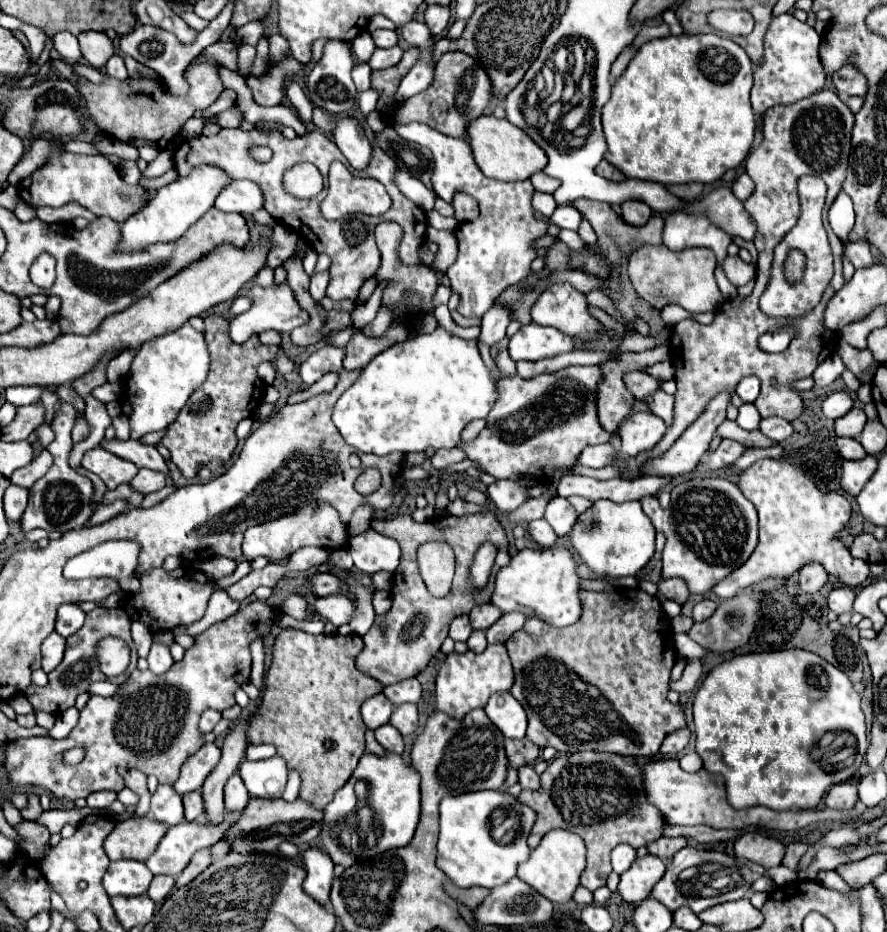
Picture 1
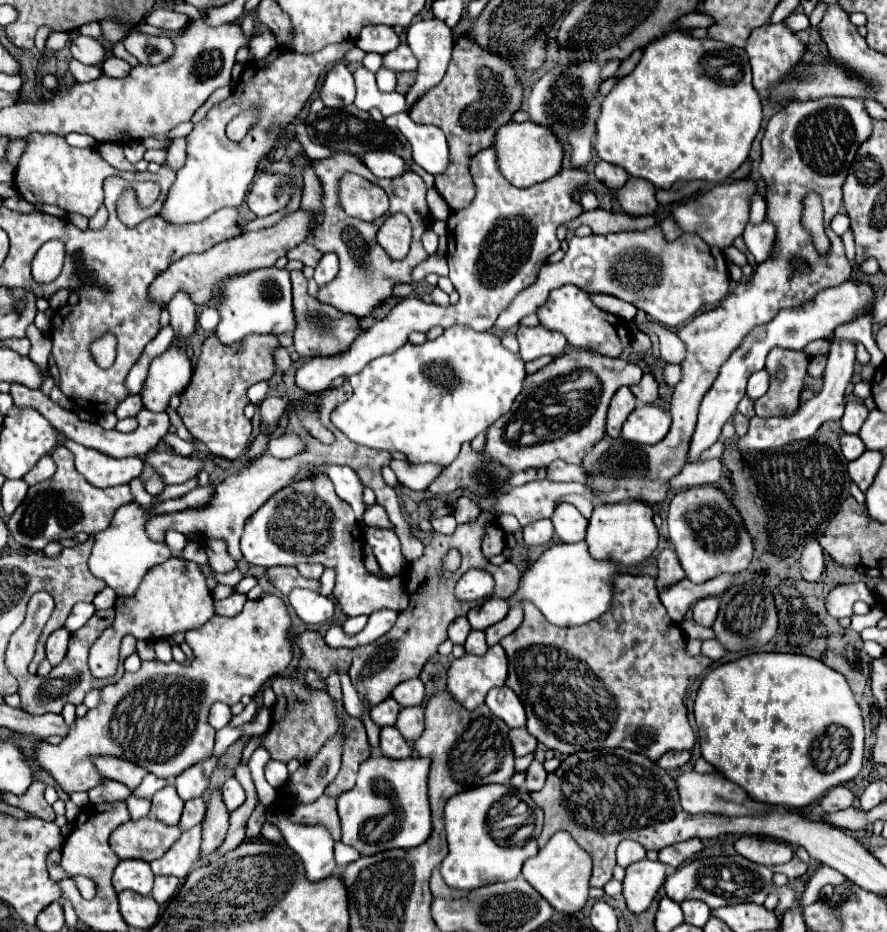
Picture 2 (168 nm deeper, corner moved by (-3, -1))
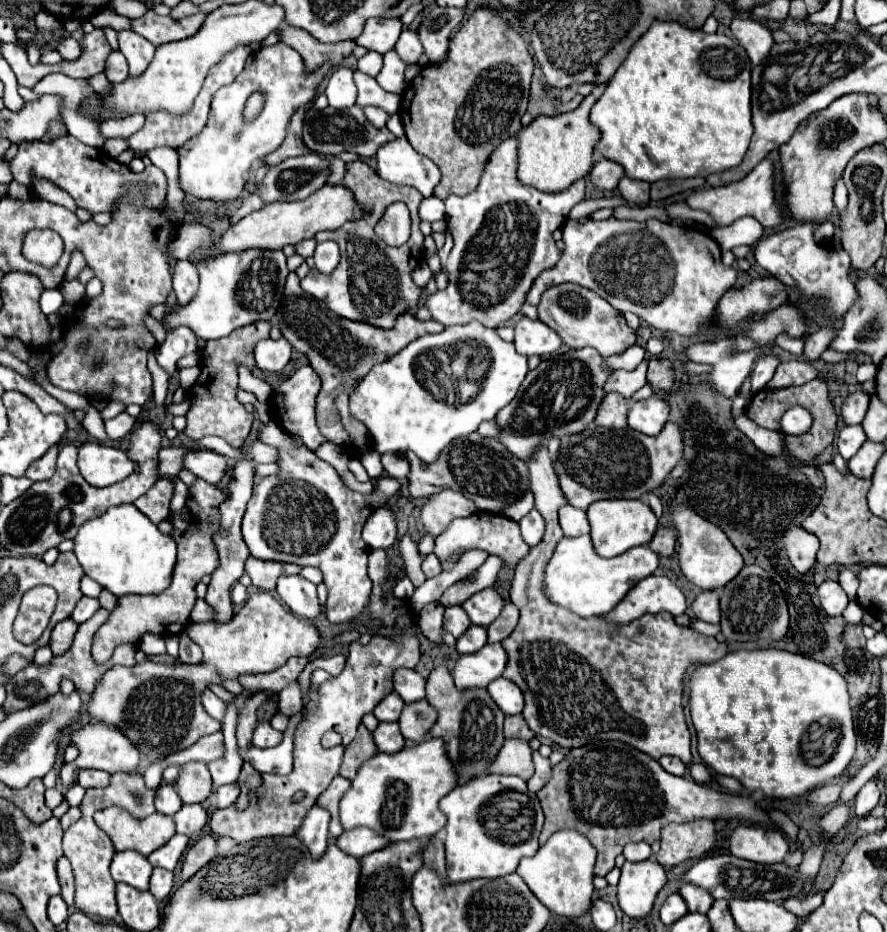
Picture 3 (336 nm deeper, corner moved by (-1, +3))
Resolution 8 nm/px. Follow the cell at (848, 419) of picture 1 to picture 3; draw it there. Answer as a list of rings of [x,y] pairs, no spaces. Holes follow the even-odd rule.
[[[853,392],[845,398],[843,406],[841,406],[841,416],[843,422],[853,426],[853,424],[861,424],[865,414],[867,414],[867,406],[869,406],[869,394],[865,392]]]

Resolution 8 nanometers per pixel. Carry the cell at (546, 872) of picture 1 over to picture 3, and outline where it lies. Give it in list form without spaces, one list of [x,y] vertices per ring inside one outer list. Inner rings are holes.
[[[559,830],[555,832],[545,846],[531,858],[523,858],[519,862],[517,874],[523,876],[527,886],[539,900],[555,914],[561,916],[581,916],[591,906],[593,896],[593,864],[595,864],[595,848],[573,830]]]

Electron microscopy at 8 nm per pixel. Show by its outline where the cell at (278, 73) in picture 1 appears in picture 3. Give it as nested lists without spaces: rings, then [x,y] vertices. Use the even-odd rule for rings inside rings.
[[[277,42],[253,52],[235,82],[215,92],[205,128],[179,148],[181,190],[197,200],[213,200],[221,204],[237,200],[245,190],[249,170],[281,146],[291,116],[315,98],[323,78],[325,72],[307,72],[299,52],[287,44]],[[251,92],[267,94],[267,102],[263,112],[253,122],[245,124],[241,120],[241,110]]]

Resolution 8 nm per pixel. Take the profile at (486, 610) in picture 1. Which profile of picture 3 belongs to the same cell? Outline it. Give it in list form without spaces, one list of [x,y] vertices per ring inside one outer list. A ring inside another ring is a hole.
[[[491,586],[491,588],[485,588],[485,590],[473,594],[471,598],[467,598],[461,606],[473,624],[489,626],[499,616],[501,608],[505,606],[505,600],[499,594],[499,590],[495,586]]]

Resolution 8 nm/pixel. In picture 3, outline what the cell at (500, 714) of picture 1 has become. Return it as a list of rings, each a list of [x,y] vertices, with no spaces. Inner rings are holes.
[[[497,678],[487,686],[493,702],[503,710],[505,716],[521,714],[523,712],[523,694],[521,690],[507,678]]]

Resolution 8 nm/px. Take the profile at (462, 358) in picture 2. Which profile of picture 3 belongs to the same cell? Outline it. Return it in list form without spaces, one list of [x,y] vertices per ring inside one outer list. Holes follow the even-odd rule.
[[[479,322],[447,326],[439,334],[427,334],[413,340],[395,356],[375,364],[349,396],[349,412],[367,426],[379,454],[415,452],[423,462],[433,462],[455,438],[467,436],[469,432],[475,432],[481,422],[493,420],[497,412],[515,398],[527,372],[527,358],[517,354],[511,342],[501,340],[493,328],[485,328]],[[459,342],[477,342],[491,358],[491,364],[479,382],[479,392],[465,404],[457,400],[449,402],[451,398],[445,396],[445,378],[439,378],[439,350]]]

